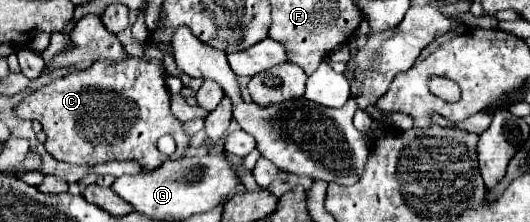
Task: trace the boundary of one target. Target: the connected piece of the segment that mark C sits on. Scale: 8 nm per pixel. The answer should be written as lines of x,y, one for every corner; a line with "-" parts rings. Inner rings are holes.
126,56
120,64
104,64
96,62
90,68
82,72
70,72
68,76
62,76
54,80
52,84
44,86
38,92
32,92
28,98
24,98
16,114
22,120
38,120
48,134
48,140
44,144
46,152
56,158
58,162
68,162
68,164
104,164
110,160
134,160
142,166
142,172
152,172
162,166
166,160
176,160
182,158
188,144
190,136
184,132
182,122
172,116
170,112
170,94
164,84
164,66
154,64
136,56
-
162,134
172,134
178,146
178,156
164,156
158,152
156,142

